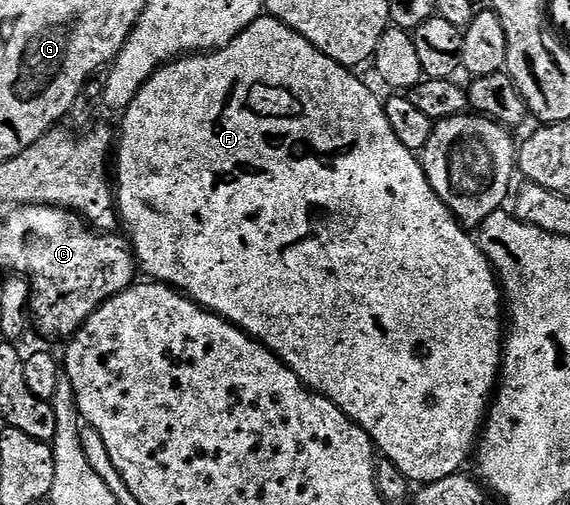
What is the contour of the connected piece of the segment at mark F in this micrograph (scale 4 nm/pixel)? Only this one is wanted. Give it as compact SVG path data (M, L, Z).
M261 16L261 17L259 17L259 18L257 18L257 19L256 19L256 21L254 21L254 22L252 22L252 23L251 23L251 24L249 24L249 26L248 26L248 27L247 27L247 28L245 28L245 30L243 30L243 32L241 32L241 34L239 34L239 36L238 36L238 37L236 37L236 38L235 38L235 39L234 39L234 41L232 41L232 43L231 43L231 44L230 44L230 45L229 45L229 46L224 46L224 47L223 47L223 48L221 48L221 49L220 49L220 50L213 50L213 51L211 51L211 52L205 52L205 53L202 53L202 54L193 54L193 55L191 55L191 56L185 56L185 57L182 57L182 58L178 58L178 59L176 59L176 61L175 61L175 62L168 62L168 63L167 63L167 65L165 65L165 66L162 66L162 67L160 67L160 69L159 69L159 70L155 70L155 72L153 72L153 73L152 73L152 75L151 75L151 76L150 76L150 80L148 80L148 81L147 81L147 82L146 82L146 84L145 84L145 85L144 85L144 87L143 87L143 88L141 88L141 89L140 89L140 90L139 90L139 91L138 91L138 92L137 92L137 94L136 94L136 95L135 95L135 96L134 96L134 100L133 100L133 101L132 101L132 102L131 102L131 103L130 103L130 105L128 105L128 109L127 109L127 110L125 110L125 111L123 111L123 114L122 114L122 117L121 117L121 118L124 118L124 119L122 119L122 120L121 120L121 122L120 122L120 128L119 128L119 127L118 127L118 141L117 141L117 142L116 142L116 143L115 143L115 146L114 146L114 193L115 193L115 208L116 208L116 210L117 210L117 211L118 211L118 215L119 215L119 225L120 225L120 226L121 226L121 227L122 227L122 230L125 230L125 232L124 232L124 231L123 231L123 233L124 233L124 234L125 234L125 235L127 235L127 237L128 237L128 238L129 238L129 239L130 239L130 245L131 245L131 247L132 247L132 252L133 252L133 255L134 255L134 257L135 257L135 259L136 259L136 261L137 261L137 263L138 263L138 266L139 266L139 269L140 269L140 270L141 270L141 271L143 271L143 273L144 273L144 270L145 270L145 272L146 272L146 273L148 273L148 274L145 274L145 275L147 275L147 277L148 277L148 278L149 278L149 279L151 279L151 281L153 281L153 282L158 282L158 283L161 283L161 284L163 284L163 285L165 285L165 286L168 286L168 287L171 287L171 288L172 288L172 289L173 289L173 290L176 290L176 291L179 291L179 292L180 292L180 293L181 293L181 294L183 294L183 295L185 295L185 296L187 296L187 297L189 297L189 298L191 298L191 299L192 299L192 301L193 301L193 302L195 302L195 303L196 303L196 305L197 305L197 306L202 306L202 307L204 307L204 309L205 309L205 310L211 310L211 311L212 311L212 313L214 313L214 314L219 314L219 315L220 315L220 317L221 317L221 318L225 318L225 319L226 319L226 320L227 320L227 322L233 322L233 324L234 324L234 325L235 325L235 326L239 326L239 327L240 327L240 329L241 329L241 330L243 330L243 331L244 331L244 333L246 333L246 334L249 334L249 336L251 336L251 337L252 337L252 338L255 338L255 339L256 339L256 341L258 341L258 342L262 342L262 343L264 343L264 345L265 345L265 346L267 346L267 347L268 347L268 349L269 349L269 350L271 350L271 351L272 351L272 353L273 353L273 354L276 354L276 355L278 355L278 357L280 357L280 358L281 358L281 360L283 360L283 362L284 362L284 363L286 363L286 364L287 364L287 366L288 366L288 367L290 367L290 369L292 369L292 370L293 370L293 372L295 372L295 373L296 373L296 374L297 374L297 375L298 375L298 377L299 377L299 378L300 378L300 379L301 379L301 380L302 380L302 381L304 381L304 384L305 384L305 386L307 386L307 387L308 387L308 389L309 389L309 390L315 390L315 391L316 391L316 393L317 393L317 394L322 394L322 395L324 395L324 397L325 397L325 398L328 398L328 399L330 399L330 401L331 401L331 402L333 402L333 403L334 403L334 404L335 404L335 405L336 405L336 406L337 406L337 408L339 408L339 410L341 410L341 411L342 411L342 412L343 412L343 414L345 414L345 416L346 416L346 417L347 417L347 418L348 418L348 419L349 419L349 420L351 420L351 421L352 421L352 422L356 422L356 423L358 423L358 424L359 424L359 426L360 426L360 427L361 427L361 428L362 428L362 429L363 429L363 430L365 430L365 431L366 431L366 433L368 433L368 435L369 435L369 436L370 436L370 440L371 440L371 441L372 441L372 445L373 445L373 446L375 446L375 447L376 447L376 449L377 449L377 451L379 451L379 453L380 453L380 454L381 454L381 455L383 455L383 457L384 457L384 458L385 458L385 459L387 459L387 461L390 461L390 462L392 462L392 463L394 463L394 465L396 465L396 470L397 470L397 472L398 472L398 473L400 473L400 474L401 474L401 475L402 475L402 476L403 476L403 477L404 477L404 478L407 478L407 479L408 479L408 481L409 481L409 483L412 483L412 484L427 484L427 483L429 483L429 482L437 482L437 481L438 481L438 480L446 480L446 479L447 479L447 478L449 478L449 477L450 477L450 475L451 475L451 474L458 474L458 473L461 473L461 471L463 471L463 470L464 470L464 469L465 469L465 467L464 467L464 461L466 461L466 460L467 460L467 458L468 458L468 461L469 461L469 459L471 459L471 458L472 458L472 457L473 457L473 454L474 454L474 451L475 451L475 449L476 449L476 443L477 443L477 441L478 441L478 435L479 435L479 434L480 434L480 433L481 433L481 430L482 430L482 427L483 427L483 425L484 425L484 420L485 420L485 418L487 418L487 416L488 416L488 408L489 408L489 405L490 405L490 403L491 403L491 401L492 401L492 399L493 399L493 397L494 397L494 395L495 395L495 392L496 392L496 387L497 387L497 385L498 385L498 379L499 379L499 376L500 376L500 359L501 359L501 357L502 357L502 355L503 355L503 352L504 352L504 339L505 339L505 337L506 337L506 322L505 322L505 319L504 319L504 318L503 318L503 317L502 317L502 291L501 291L501 288L500 288L500 283L499 283L499 281L498 281L498 279L497 279L497 277L496 277L496 273L495 273L495 271L494 271L494 270L493 270L493 269L492 269L492 265L490 265L490 264L489 264L489 263L488 263L488 257L486 257L486 256L485 256L485 255L484 255L484 254L483 254L483 252L482 252L482 251L480 251L480 244L479 244L479 241L477 241L477 239L476 239L476 238L475 238L475 237L473 237L473 235L472 235L472 238L471 238L471 236L470 236L470 235L468 235L468 234L471 234L471 233L469 233L469 231L468 231L468 230L467 230L467 229L465 229L465 227L463 227L463 226L461 226L461 225L460 225L460 223L459 223L459 222L457 222L457 220L456 220L456 217L454 217L454 216L453 216L453 215L452 215L452 213L451 213L451 212L450 212L450 208L446 208L446 204L442 204L442 200L441 200L441 199L440 199L440 197L439 197L439 196L438 196L438 192L434 192L434 188L430 188L430 180L429 180L429 179L428 179L428 177L427 177L427 176L425 176L425 174L424 174L424 168L423 168L423 165L422 165L422 162L421 162L421 159L420 159L420 158L419 158L419 157L417 157L417 155L416 155L416 154L415 154L415 153L413 153L413 151L411 151L411 150L408 150L408 149L407 149L407 148L406 148L406 144L402 144L402 140L398 140L398 136L394 136L394 128L390 128L390 120L386 120L386 112L385 112L385 111L384 111L384 102L383 102L383 101L382 101L382 98L379 98L379 96L378 96L378 95L376 95L376 94L375 94L375 92L374 92L374 91L372 91L372 90L371 90L371 88L370 88L370 87L368 87L368 86L367 86L367 84L366 84L366 83L364 83L364 82L363 82L363 80L362 80L362 79L360 79L360 78L355 78L355 76L354 76L354 75L352 75L352 74L355 74L355 73L353 73L353 71L352 71L352 70L351 70L351 69L349 69L349 67L346 67L346 66L343 66L343 65L342 65L342 64L338 64L338 63L337 63L337 62L335 62L335 61L334 61L334 60L330 60L330 56L326 56L326 55L325 55L325 54L323 54L323 53L322 53L322 52L318 52L318 48L314 48L314 44L310 44L310 43L309 43L309 42L307 42L307 40L305 40L305 39L304 39L304 37L302 37L302 35L301 35L301 34L299 34L299 33L298 33L298 32L294 32L294 31L293 31L293 30L291 30L291 29L290 29L290 28L289 28L289 27L288 27L288 26L287 26L287 25L286 25L286 24L282 24L282 23L281 23L281 22L280 22L280 21L278 21L278 20L277 20L277 19L276 19L276 18L274 18L274 17L271 17L271 16Z

